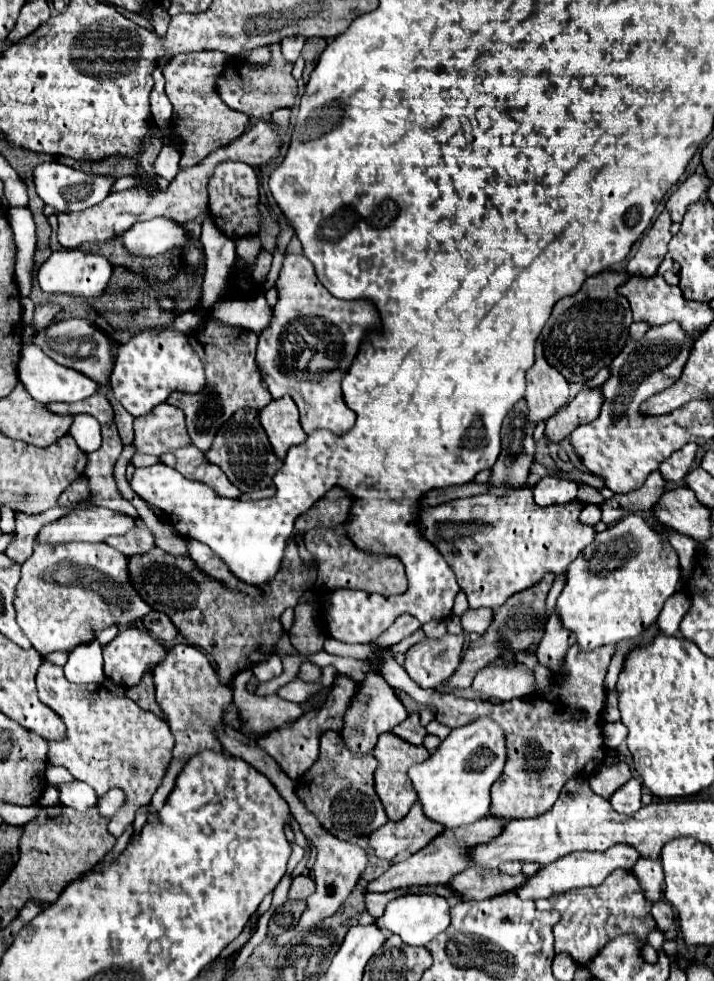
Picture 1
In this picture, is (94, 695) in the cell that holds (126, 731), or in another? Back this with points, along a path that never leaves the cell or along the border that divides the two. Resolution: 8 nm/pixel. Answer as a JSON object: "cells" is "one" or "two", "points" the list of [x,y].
{"cells":"one","points":[[123,730],[119,718]]}

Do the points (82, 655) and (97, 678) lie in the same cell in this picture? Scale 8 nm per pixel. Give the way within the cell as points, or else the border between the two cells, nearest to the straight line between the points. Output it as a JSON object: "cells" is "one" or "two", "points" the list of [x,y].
{"cells":"one","points":[[91,667]]}

